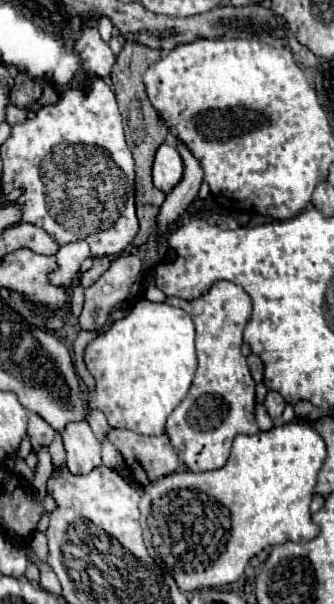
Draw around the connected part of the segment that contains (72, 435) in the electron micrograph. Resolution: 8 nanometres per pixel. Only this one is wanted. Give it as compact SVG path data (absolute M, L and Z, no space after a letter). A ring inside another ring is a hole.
M87 421L69 423L63 429L63 443L67 451L67 467L71 473L89 473L97 465L101 465L101 443L91 433Z

